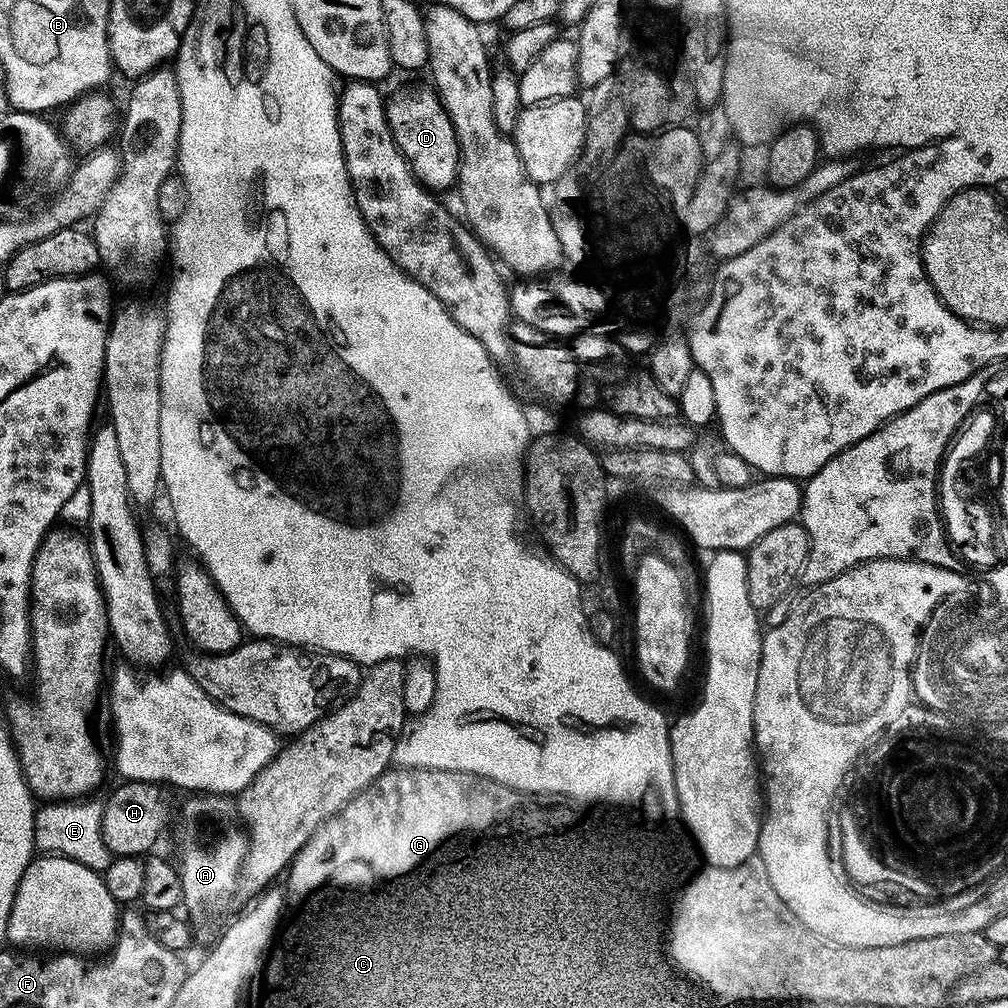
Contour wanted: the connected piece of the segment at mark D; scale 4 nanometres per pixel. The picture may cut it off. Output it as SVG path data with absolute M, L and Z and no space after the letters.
M431 87L404 88L387 97L384 114L392 141L408 159L416 179L429 190L448 188L457 183L460 174L458 138L439 96Z

